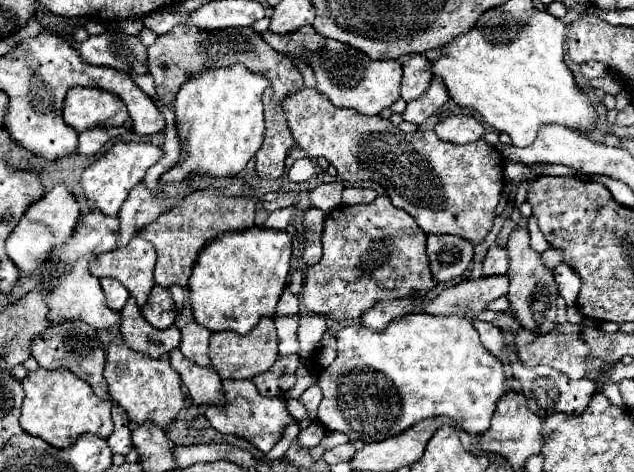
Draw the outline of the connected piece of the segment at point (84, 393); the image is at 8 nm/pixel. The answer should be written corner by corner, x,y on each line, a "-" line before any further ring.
68,369
32,371
22,381
22,387
26,393
22,405
22,417
20,417
22,429
30,435
42,437
46,443
52,443
58,449
76,443
76,439
84,433
94,433
106,439
114,429
110,419
112,403
96,397
92,393
92,387

